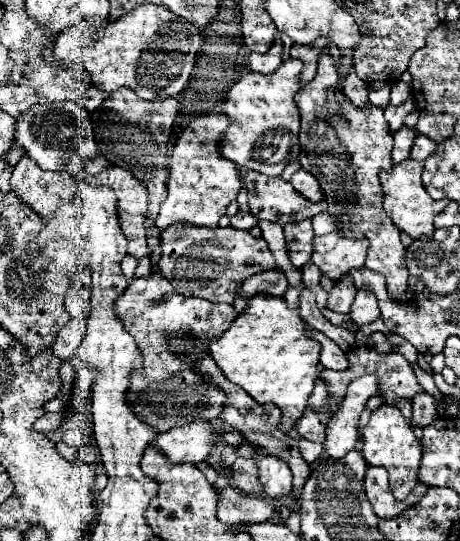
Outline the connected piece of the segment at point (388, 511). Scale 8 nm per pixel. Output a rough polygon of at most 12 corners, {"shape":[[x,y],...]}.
{"shape":[[383,467],[367,469],[365,493],[381,519],[399,517],[421,501],[427,485],[418,481],[397,503]]}

